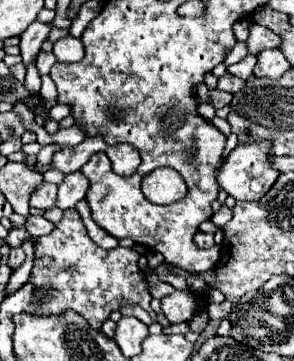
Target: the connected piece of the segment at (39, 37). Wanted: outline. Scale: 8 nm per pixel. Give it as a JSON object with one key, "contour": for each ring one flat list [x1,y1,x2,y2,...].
{"contour":[[35,21,23,35,21,35,21,55,23,55,23,63,27,65,31,59,37,57,37,53,41,51,41,45,43,41,47,39,49,31,53,29,51,23,41,23,41,21]]}

